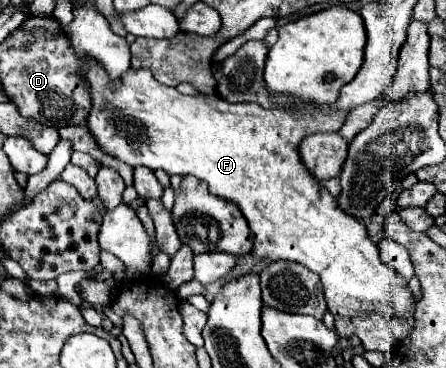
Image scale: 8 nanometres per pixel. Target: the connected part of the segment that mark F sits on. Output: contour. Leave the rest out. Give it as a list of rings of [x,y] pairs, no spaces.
[[[88,61],[86,79],[90,83],[94,101],[88,117],[88,127],[94,133],[98,145],[106,149],[106,153],[122,159],[130,167],[144,165],[152,171],[164,169],[168,175],[194,175],[200,181],[208,183],[212,195],[234,201],[242,209],[254,233],[254,255],[268,257],[272,261],[296,261],[314,271],[322,281],[324,297],[334,317],[354,317],[378,311],[386,319],[392,319],[404,315],[408,307],[414,307],[406,279],[396,275],[390,265],[382,263],[376,245],[368,241],[366,227],[344,213],[338,207],[336,199],[320,185],[316,177],[308,173],[308,169],[300,161],[300,141],[310,133],[340,131],[348,111],[310,105],[306,113],[296,113],[294,109],[264,109],[258,103],[230,105],[216,95],[182,95],[174,87],[166,87],[154,81],[148,69],[128,69],[120,77],[122,87],[110,89],[110,77],[98,61]]]

